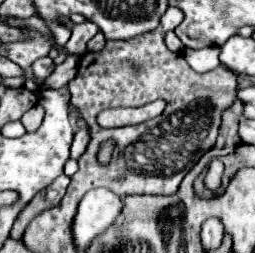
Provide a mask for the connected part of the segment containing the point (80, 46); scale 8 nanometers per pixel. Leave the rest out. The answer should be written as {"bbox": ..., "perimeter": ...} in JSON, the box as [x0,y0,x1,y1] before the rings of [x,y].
{"bbox":[54,20,98,64],"perimeter":[[[88,20],[84,24],[76,24],[72,28],[70,40],[64,46],[64,50],[54,59],[54,64],[63,63],[68,54],[81,56],[87,52],[87,42],[98,32],[96,25]]]}

